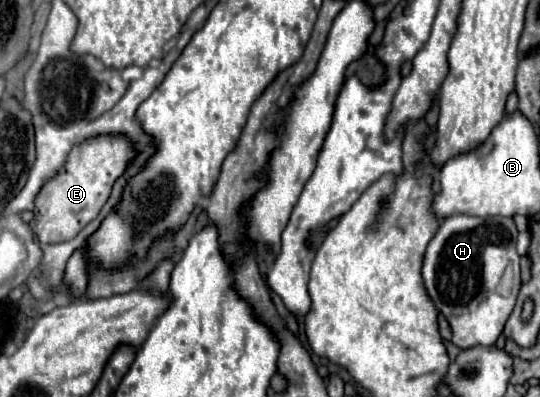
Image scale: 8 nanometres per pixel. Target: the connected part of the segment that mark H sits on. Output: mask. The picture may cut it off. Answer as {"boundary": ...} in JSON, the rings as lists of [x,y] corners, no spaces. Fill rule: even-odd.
{"boundary":[[[455,214],[443,220],[437,234],[429,242],[423,258],[423,280],[431,300],[451,324],[455,346],[459,348],[493,346],[499,334],[503,332],[503,326],[515,306],[515,298],[521,286],[519,254],[515,252],[515,242],[517,242],[517,228],[511,218],[503,216],[477,218],[463,214]]]}

